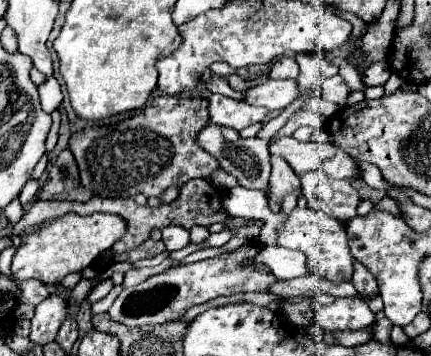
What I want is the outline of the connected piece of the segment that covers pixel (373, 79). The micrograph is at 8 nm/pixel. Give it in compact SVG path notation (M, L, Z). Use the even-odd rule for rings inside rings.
M386 61L373 63L361 74L365 86L383 86L390 77L390 66Z

